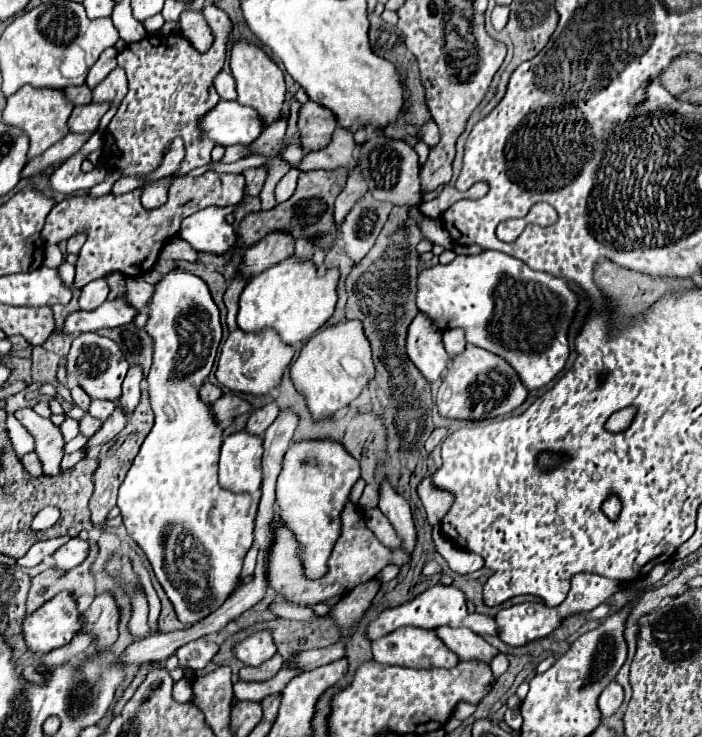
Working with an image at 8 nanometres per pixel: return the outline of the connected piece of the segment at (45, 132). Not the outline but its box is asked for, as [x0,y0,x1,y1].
[2,85,74,159]

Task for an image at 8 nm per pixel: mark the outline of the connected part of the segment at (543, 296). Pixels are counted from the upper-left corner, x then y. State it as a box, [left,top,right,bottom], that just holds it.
[416,249,578,391]

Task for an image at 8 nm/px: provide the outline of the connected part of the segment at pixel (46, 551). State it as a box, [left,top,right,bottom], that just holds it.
[16,535,70,567]

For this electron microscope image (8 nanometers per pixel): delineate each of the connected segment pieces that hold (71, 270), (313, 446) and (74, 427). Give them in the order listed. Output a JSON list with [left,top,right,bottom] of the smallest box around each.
[[58,262,75,287],[276,441,360,579],[60,419,78,441]]

